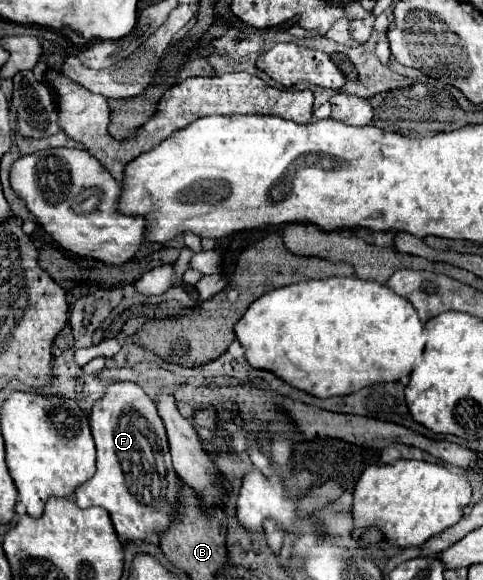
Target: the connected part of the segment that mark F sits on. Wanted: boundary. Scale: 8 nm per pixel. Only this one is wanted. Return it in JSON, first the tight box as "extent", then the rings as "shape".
{"extent":[75,381,177,541],"shape":[[[119,381],[107,385],[107,391],[101,399],[93,403],[91,409],[91,433],[97,445],[97,471],[87,481],[75,489],[75,501],[79,507],[99,505],[109,511],[109,517],[115,525],[115,531],[127,541],[143,541],[147,533],[157,535],[171,521],[171,513],[177,505],[177,473],[171,465],[169,445],[163,421],[157,415],[153,399],[131,381]]]}

